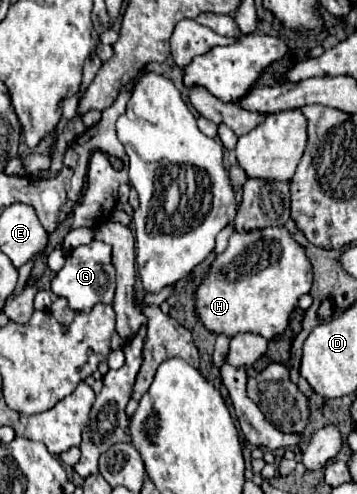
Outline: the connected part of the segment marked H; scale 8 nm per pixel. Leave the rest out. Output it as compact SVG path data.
M284 227L234 233L228 249L216 255L194 291L196 315L214 335L234 337L236 333L256 333L272 339L284 333L290 311L310 287L312 269L308 267L308 257Z

